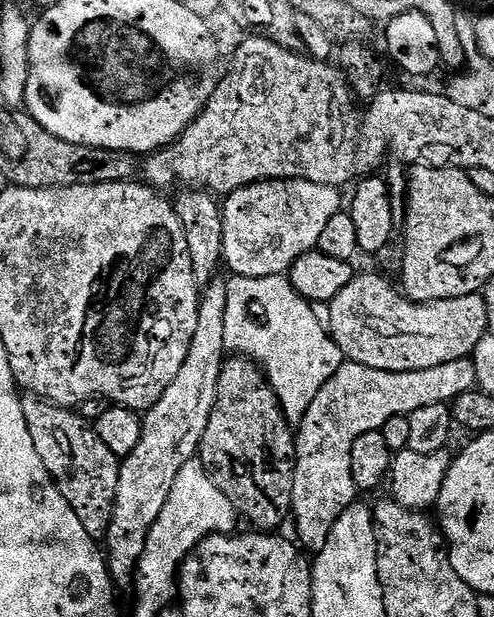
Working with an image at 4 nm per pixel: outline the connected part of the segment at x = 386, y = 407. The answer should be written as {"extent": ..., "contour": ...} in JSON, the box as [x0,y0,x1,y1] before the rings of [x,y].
{"extent":[292,358,477,551],"contour":[[[470,358],[452,360],[452,364],[440,364],[440,368],[428,368],[420,372],[380,372],[364,364],[343,361],[342,367],[335,372],[332,380],[328,380],[328,384],[324,384],[324,388],[320,388],[320,392],[316,394],[316,400],[312,402],[300,423],[302,431],[299,429],[296,434],[292,522],[298,525],[297,541],[307,551],[317,551],[328,540],[332,524],[340,520],[342,513],[352,503],[359,501],[360,491],[352,470],[352,446],[356,444],[356,440],[360,440],[364,432],[382,430],[385,423],[393,417],[410,415],[426,405],[453,403],[455,398],[477,386],[476,368]]]}

